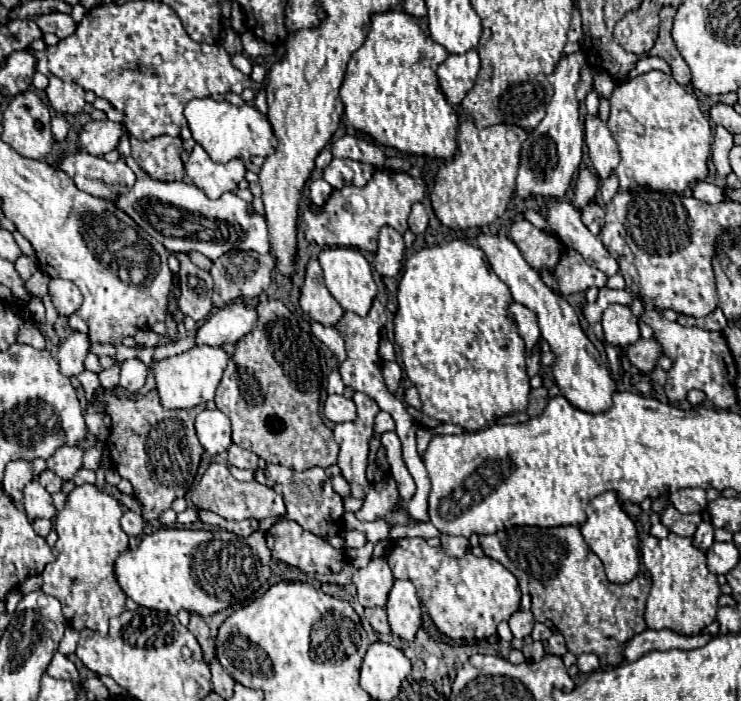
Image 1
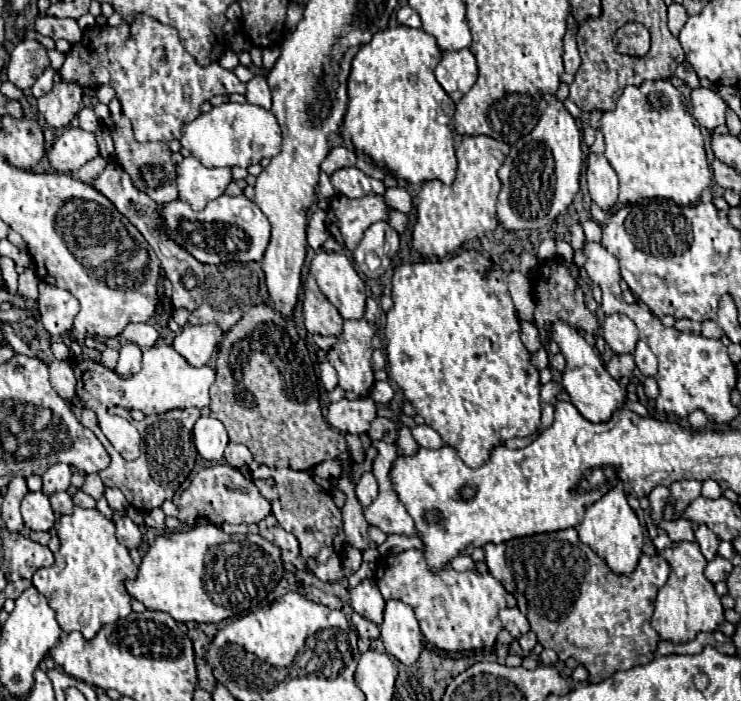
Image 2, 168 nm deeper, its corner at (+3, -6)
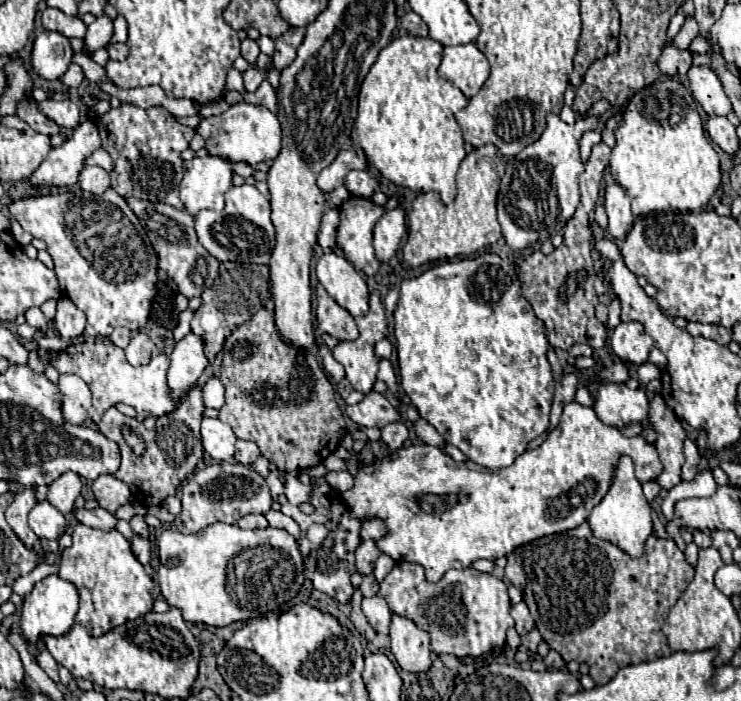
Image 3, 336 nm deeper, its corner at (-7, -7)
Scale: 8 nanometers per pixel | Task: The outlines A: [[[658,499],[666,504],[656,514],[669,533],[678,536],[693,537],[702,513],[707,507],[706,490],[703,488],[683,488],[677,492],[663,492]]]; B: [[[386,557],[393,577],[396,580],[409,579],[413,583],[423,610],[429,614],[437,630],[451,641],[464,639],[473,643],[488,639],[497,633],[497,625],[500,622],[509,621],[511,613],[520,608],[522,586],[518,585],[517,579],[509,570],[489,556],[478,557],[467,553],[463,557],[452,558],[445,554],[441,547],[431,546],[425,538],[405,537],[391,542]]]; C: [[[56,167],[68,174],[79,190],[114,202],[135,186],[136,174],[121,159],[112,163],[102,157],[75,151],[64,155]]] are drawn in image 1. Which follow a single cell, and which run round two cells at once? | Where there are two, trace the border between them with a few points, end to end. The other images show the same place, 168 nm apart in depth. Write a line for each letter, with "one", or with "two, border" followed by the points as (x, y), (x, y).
A: two, border (670, 493), (668, 500), (675, 508), (683, 513), (693, 511), (701, 513)
B: one
C: one

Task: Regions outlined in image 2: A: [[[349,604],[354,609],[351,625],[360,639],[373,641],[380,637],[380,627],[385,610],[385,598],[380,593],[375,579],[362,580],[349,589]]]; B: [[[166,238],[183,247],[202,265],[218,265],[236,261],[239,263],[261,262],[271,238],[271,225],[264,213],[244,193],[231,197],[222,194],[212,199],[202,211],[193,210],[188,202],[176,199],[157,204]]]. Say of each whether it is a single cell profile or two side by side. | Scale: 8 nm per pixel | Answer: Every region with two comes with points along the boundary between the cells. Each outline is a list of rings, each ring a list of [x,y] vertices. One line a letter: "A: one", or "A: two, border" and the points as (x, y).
A: two, border (354, 613), (359, 613), (378, 625)
B: one

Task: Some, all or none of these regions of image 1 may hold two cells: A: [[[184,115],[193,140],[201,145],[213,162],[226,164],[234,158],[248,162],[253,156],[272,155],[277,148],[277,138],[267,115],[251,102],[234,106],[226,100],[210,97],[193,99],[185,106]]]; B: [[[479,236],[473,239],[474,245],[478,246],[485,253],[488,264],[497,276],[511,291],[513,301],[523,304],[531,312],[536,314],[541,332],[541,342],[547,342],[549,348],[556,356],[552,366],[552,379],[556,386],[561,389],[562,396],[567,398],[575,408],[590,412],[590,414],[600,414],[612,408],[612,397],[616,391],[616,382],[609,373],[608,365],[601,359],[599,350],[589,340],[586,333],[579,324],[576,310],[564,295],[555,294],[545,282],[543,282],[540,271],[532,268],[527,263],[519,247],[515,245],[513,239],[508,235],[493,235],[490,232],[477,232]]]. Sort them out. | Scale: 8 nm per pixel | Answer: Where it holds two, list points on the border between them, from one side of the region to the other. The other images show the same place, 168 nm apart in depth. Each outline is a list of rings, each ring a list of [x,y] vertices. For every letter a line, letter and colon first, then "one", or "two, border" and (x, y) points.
A: one
B: one

